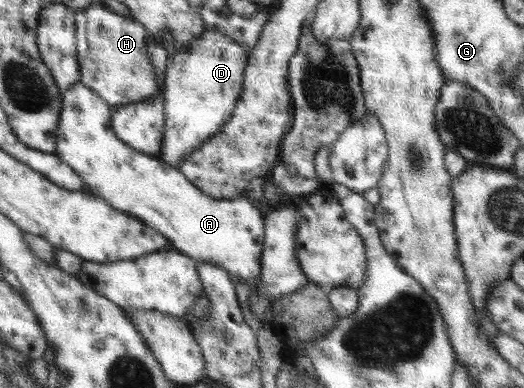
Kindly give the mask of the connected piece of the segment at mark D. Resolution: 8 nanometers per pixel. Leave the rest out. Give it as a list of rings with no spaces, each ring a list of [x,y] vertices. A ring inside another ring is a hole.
[[[205,29],[189,43],[186,52],[168,53],[164,77],[166,128],[163,146],[157,154],[161,161],[179,168],[181,157],[205,143],[231,119],[233,108],[242,94],[248,52],[231,37]]]

